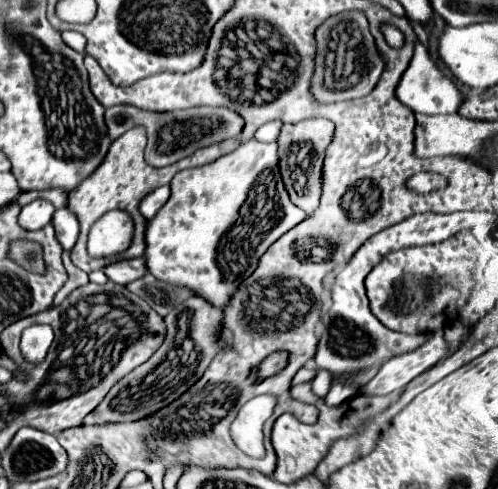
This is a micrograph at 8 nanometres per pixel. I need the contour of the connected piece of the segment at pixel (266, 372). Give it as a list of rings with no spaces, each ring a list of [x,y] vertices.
[[[275,352],[273,356],[269,356],[269,358],[265,358],[263,362],[261,362],[261,378],[267,378],[267,376],[271,376],[271,374],[275,374],[275,362],[277,362],[277,358],[281,358],[285,364],[287,364],[287,358],[285,358],[285,354],[281,354],[281,352]]]

